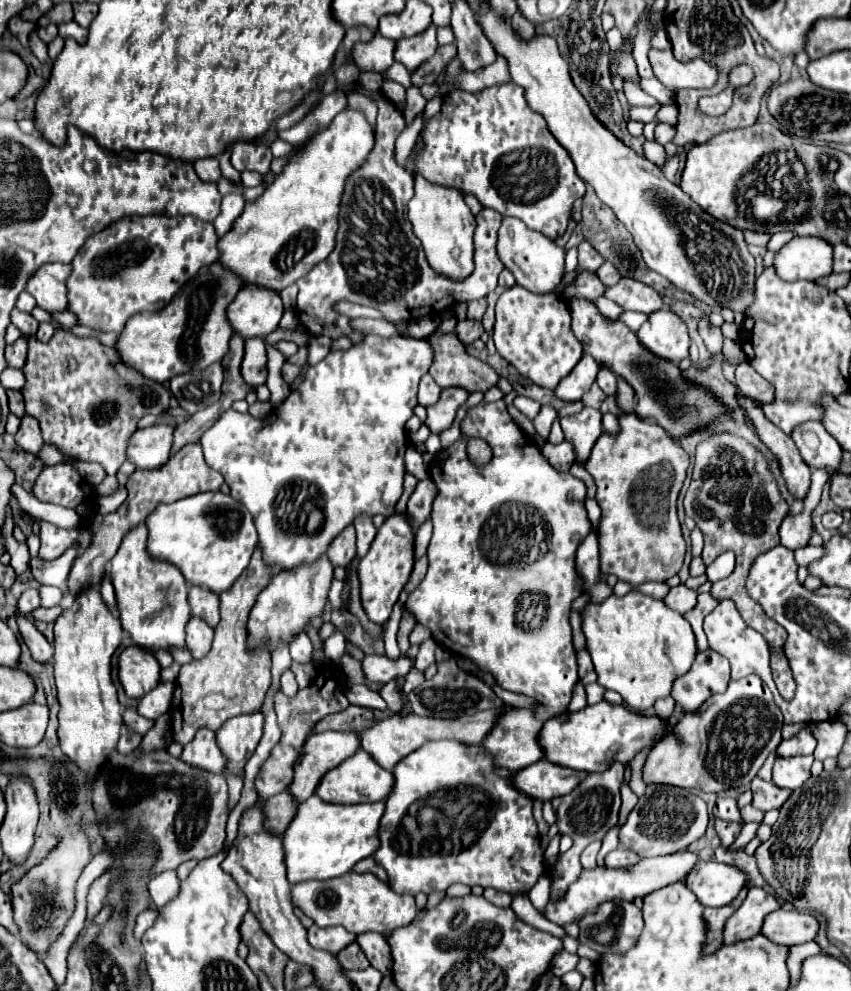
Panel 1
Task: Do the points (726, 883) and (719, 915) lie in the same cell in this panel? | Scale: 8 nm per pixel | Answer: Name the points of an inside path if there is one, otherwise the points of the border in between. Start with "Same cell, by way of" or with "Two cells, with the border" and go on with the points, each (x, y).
Two cells, with the border (705, 907), (721, 908), (722, 906), (726, 906), (726, 904), (731, 904), (739, 896), (740, 890), (743, 887), (748, 886)

